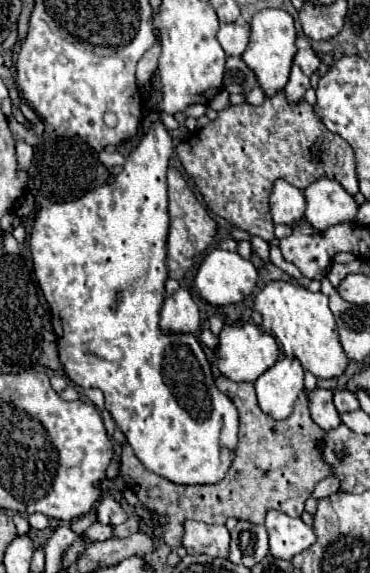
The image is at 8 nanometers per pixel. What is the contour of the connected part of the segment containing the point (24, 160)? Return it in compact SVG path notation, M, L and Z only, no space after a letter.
M18 141L16 143L16 159L18 159L18 169L20 171L28 171L28 167L32 165L32 157L34 157L32 147L26 145L24 141Z

